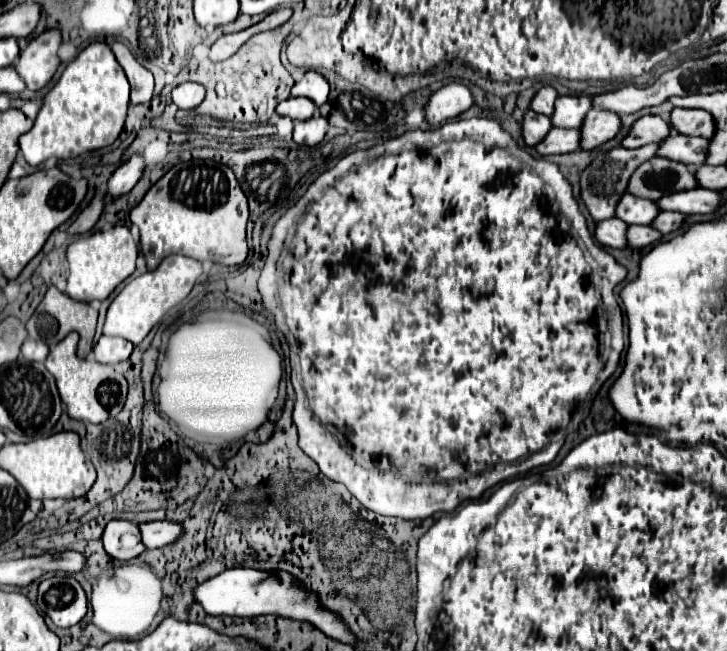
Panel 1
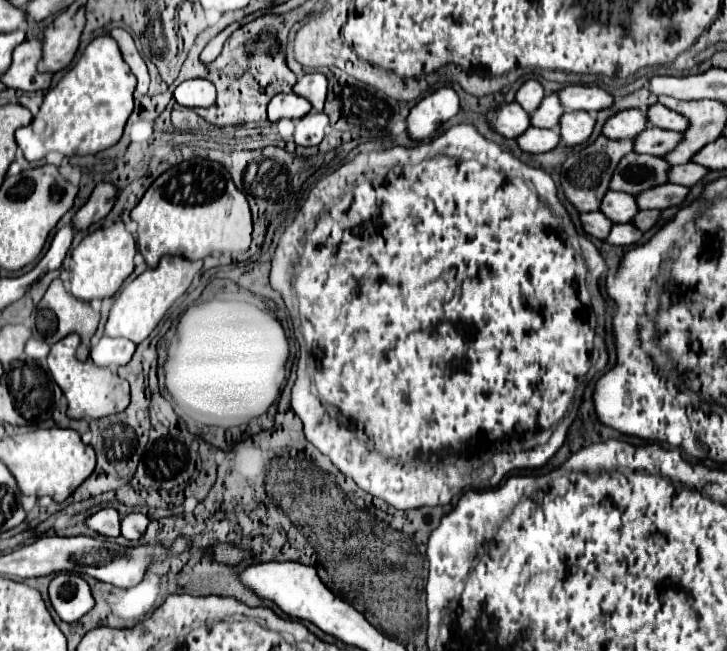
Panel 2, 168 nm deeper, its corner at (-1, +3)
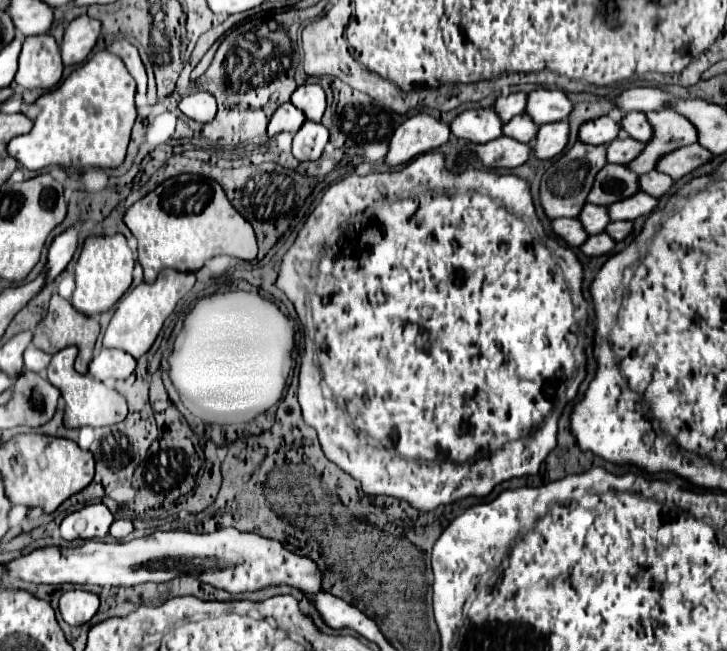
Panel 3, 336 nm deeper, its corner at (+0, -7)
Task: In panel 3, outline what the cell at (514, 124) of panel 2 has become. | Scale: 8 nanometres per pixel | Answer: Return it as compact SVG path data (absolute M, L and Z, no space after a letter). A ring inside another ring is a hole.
M469 109L451 123L451 133L471 143L489 143L501 137L501 117L493 109Z

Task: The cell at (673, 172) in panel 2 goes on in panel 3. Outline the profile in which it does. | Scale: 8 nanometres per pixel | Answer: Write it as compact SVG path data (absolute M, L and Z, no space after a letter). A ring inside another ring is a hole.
M649 171L649 173L639 177L641 191L645 191L645 193L649 193L653 197L663 197L667 191L671 191L673 183L675 181L669 175L663 175L661 171Z

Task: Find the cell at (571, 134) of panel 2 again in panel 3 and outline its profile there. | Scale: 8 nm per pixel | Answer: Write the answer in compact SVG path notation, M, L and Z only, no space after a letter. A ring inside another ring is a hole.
M567 121L541 125L537 139L533 143L533 157L551 159L567 147L567 141L569 141L569 123Z

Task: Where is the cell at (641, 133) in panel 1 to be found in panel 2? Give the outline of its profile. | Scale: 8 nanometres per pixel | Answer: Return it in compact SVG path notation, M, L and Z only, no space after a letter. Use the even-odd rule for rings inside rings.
M626 109L614 113L602 127L602 135L608 139L634 139L646 129L646 113L638 109Z

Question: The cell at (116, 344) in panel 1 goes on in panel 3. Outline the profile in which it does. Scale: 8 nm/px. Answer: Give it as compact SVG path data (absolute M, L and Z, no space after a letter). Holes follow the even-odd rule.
M101 349L97 357L89 363L89 375L99 381L121 379L135 371L135 359L119 349Z

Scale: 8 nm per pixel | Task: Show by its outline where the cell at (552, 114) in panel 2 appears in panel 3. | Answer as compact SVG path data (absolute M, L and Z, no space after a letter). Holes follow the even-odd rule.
M517 115L515 119L511 119L509 123L503 125L503 135L509 135L523 143L533 143L537 137L537 131L539 131L539 125L533 123L533 119L529 119L529 115Z

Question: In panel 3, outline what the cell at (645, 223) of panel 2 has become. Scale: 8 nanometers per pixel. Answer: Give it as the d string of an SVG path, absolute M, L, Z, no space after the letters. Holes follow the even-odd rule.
M615 221L607 225L607 233L615 237L615 241L623 241L627 235L633 233L633 223L631 221Z

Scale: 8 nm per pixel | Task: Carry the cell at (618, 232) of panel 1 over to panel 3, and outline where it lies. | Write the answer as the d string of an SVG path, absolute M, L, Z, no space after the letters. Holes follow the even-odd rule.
M555 219L553 231L563 237L571 247L581 247L581 243L585 243L585 239L589 237L589 233L585 233L585 229L581 227L579 219Z

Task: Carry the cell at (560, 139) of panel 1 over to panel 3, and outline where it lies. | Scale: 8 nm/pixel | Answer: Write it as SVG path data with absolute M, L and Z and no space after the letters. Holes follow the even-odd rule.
M507 135L483 145L469 145L469 149L477 153L485 167L519 167L533 153L531 143L521 143L517 139L509 139Z

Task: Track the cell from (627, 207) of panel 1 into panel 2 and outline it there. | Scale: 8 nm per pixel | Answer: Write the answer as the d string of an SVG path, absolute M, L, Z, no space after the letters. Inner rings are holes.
M610 191L600 203L600 211L614 223L630 223L638 211L638 205L632 195Z

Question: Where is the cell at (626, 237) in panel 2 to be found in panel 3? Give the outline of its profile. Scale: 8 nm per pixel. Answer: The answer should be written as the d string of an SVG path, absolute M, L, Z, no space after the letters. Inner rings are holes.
M599 233L599 235L591 235L583 245L581 245L581 251L585 255L605 255L609 251L615 249L615 239L609 237L607 233Z

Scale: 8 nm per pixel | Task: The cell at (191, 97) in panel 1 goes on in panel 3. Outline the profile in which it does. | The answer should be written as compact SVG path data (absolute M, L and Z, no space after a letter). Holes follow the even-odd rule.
M197 91L197 93L191 93L185 99L181 99L179 109L187 117L191 117L199 123L209 123L217 113L217 103L215 103L213 95L209 95L207 91Z

